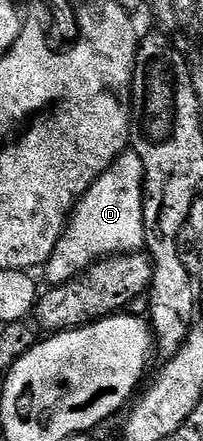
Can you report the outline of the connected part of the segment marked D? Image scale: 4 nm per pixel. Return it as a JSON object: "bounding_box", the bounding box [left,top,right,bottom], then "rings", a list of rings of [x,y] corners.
{"bounding_box":[43,151,147,286],"rings":[[[132,151],[122,153],[94,181],[92,187],[78,200],[61,242],[43,266],[43,272],[53,280],[54,286],[64,285],[103,257],[112,257],[115,253],[135,253],[146,248],[143,189],[141,193],[144,181],[147,181],[147,166],[142,154]]]}

